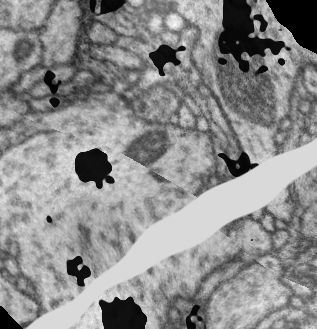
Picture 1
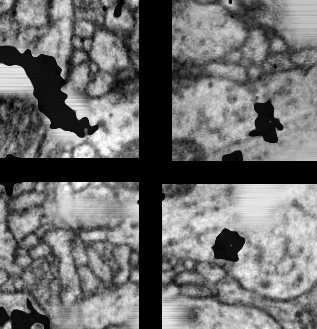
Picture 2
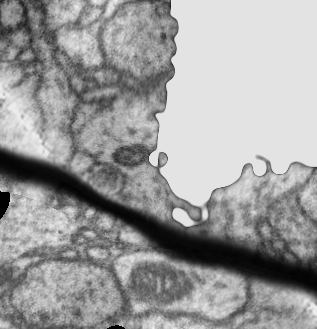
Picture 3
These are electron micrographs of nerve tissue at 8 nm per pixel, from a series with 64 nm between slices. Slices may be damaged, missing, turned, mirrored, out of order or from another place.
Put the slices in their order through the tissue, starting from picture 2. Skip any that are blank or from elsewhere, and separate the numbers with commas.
2, 1, 3

